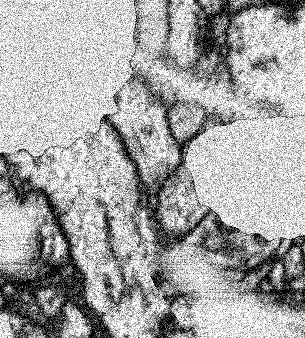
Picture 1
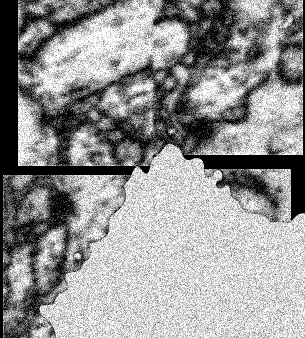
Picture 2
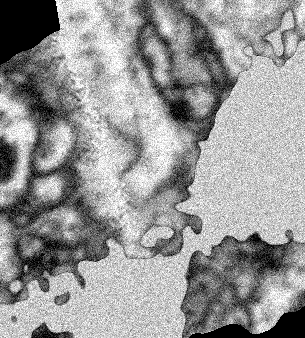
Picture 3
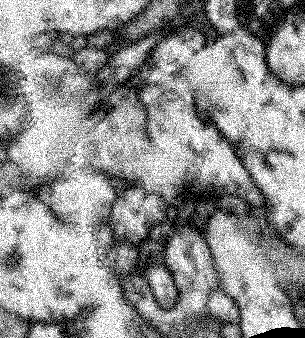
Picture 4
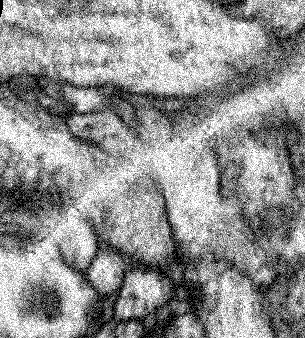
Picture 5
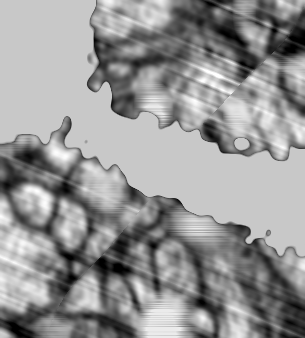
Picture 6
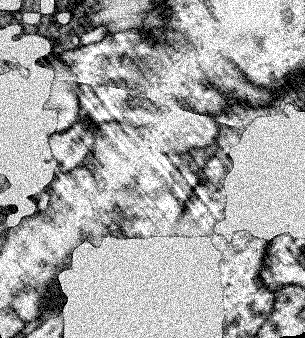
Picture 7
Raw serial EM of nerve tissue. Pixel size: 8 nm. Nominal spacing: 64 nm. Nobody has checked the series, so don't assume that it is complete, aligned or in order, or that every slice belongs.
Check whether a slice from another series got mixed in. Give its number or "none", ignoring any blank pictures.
none

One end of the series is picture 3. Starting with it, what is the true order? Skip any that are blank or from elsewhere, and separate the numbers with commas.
3, 2, 5, 4, 6, 7, 1

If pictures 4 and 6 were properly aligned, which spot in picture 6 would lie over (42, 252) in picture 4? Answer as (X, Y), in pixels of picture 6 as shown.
(2, 248)

